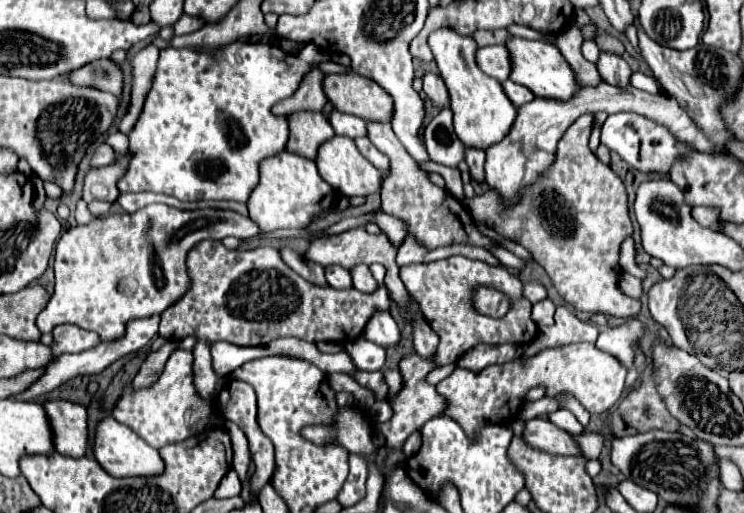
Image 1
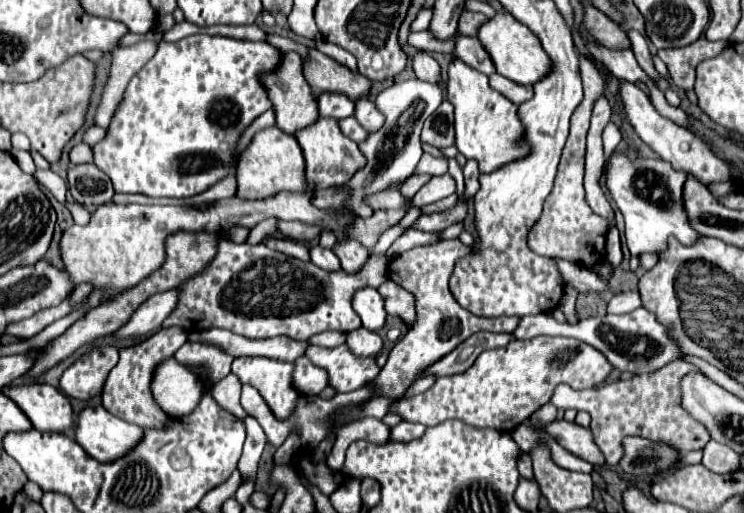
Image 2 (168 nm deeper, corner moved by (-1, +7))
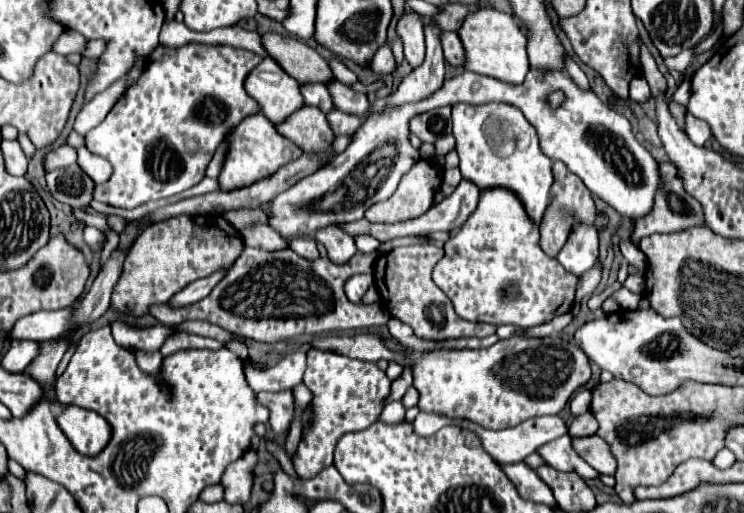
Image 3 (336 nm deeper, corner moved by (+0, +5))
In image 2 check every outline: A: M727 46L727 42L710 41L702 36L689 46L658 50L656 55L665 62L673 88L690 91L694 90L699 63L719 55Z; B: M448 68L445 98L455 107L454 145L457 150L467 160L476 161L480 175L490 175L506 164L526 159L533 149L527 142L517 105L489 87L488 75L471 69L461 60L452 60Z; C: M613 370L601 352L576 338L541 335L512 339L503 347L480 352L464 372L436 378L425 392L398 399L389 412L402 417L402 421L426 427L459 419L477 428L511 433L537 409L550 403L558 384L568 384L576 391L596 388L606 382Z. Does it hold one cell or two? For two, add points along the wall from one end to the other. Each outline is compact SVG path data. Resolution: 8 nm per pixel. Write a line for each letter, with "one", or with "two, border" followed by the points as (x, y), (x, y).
A: one
B: one
C: one

